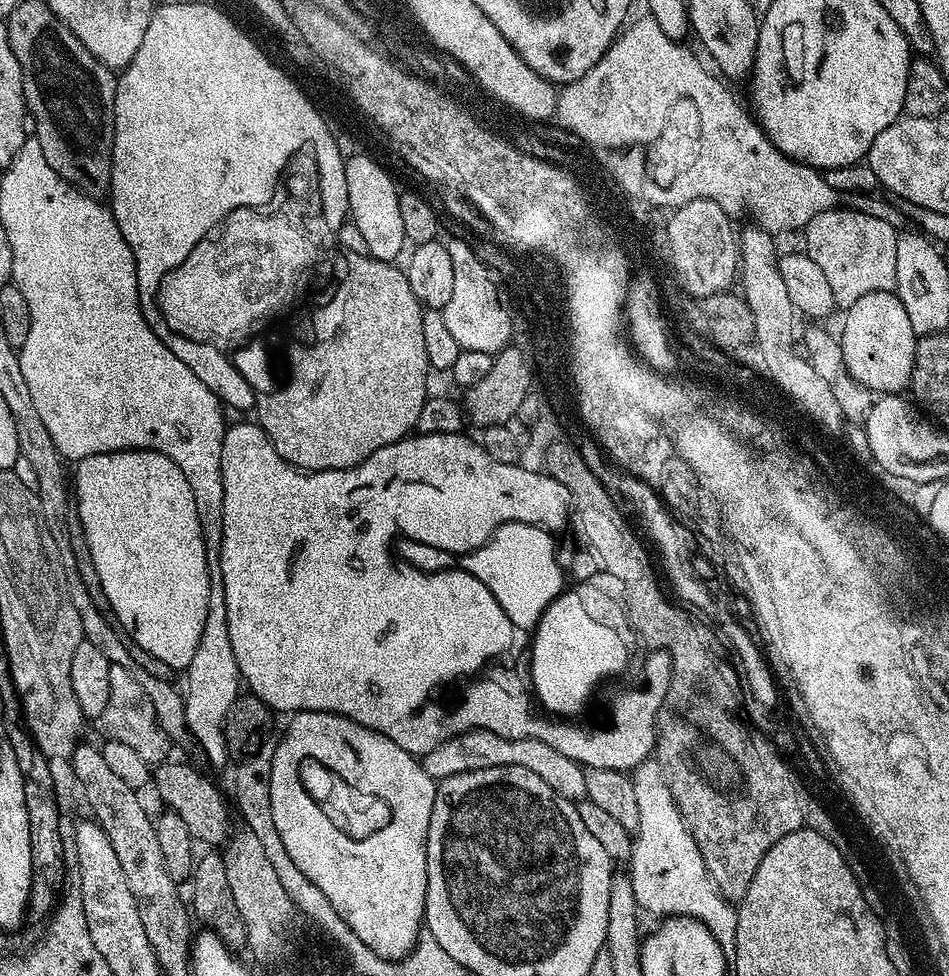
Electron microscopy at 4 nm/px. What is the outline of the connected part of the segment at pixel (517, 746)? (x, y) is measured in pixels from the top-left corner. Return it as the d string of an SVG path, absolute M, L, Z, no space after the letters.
M474 728L471 732L463 732L442 742L442 746L427 753L426 760L429 760L427 763L431 771L440 772L441 777L487 768L522 766L533 774L538 774L538 778L542 778L542 782L546 782L546 786L550 786L550 790L554 790L562 798L579 802L586 797L585 769L574 762L574 758L566 758L566 754L554 750L554 746L546 746L546 742L538 742L534 738L502 738L488 730Z

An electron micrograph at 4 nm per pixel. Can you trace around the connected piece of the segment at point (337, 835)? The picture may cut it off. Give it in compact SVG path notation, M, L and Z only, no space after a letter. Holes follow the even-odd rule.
M297 712L289 720L292 721L289 722L288 729L284 732L284 737L277 744L274 744L274 759L270 766L270 814L274 814L274 822L278 826L278 838L282 838L282 846L286 848L286 854L290 854L290 859L294 862L294 866L298 866L298 870L302 870L302 874L306 874L306 878L310 878L310 882L314 882L314 886L318 886L318 890L322 890L322 894L326 894L326 898L330 898L330 906L334 906L334 910L338 910L338 914L346 922L346 926L350 926L350 930L354 930L354 934L358 934L358 938L362 938L362 942L366 942L366 946L370 946L370 950L374 950L374 954L378 954L384 960L402 960L416 947L416 941L420 939L422 925L424 924L426 846L428 845L428 831L430 830L429 815L432 812L434 798L436 797L436 784L432 782L428 784L429 769L427 767L424 767L425 769L420 768L419 762L416 761L419 759L414 758L413 753L405 752L403 744L390 742L388 736L375 735L357 720L346 718L338 712ZM302 760L321 761L334 774L341 776L347 784L355 786L362 794L370 794L378 800L387 800L390 809L388 823L382 826L382 830L378 830L361 840L356 840L353 836L349 836L329 813L320 809L319 804L313 800L311 794L302 786L302 780L300 779L300 762Z

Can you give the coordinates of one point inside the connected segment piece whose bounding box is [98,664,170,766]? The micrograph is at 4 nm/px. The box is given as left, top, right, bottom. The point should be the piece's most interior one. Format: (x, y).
(129, 717)

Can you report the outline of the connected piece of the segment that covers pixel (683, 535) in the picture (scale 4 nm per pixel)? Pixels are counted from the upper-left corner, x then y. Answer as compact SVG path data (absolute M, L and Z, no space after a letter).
M604 463L604 468L608 468L608 472L612 472L612 476L600 476L598 480L602 482L603 488L608 493L621 497L624 495L632 505L638 506L638 514L641 520L644 521L644 528L649 536L647 536L647 539L656 544L666 576L674 588L675 594L682 600L680 602L687 607L696 608L700 613L716 620L723 627L720 630L721 635L726 640L728 638L727 643L730 646L732 644L735 652L739 655L738 671L746 691L747 701L749 698L751 702L751 704L750 702L748 704L750 709L748 716L752 726L757 731L768 735L774 745L779 748L783 747L786 732L778 724L773 713L778 702L780 703L780 692L775 681L775 675L767 664L765 655L761 647L756 643L755 637L753 636L752 638L740 623L732 620L723 604L716 598L713 590L697 576L692 558L692 552L694 556L696 550L696 537L668 511L663 500L660 499L660 496L653 491L648 483L642 482L637 476L630 475L615 464Z

